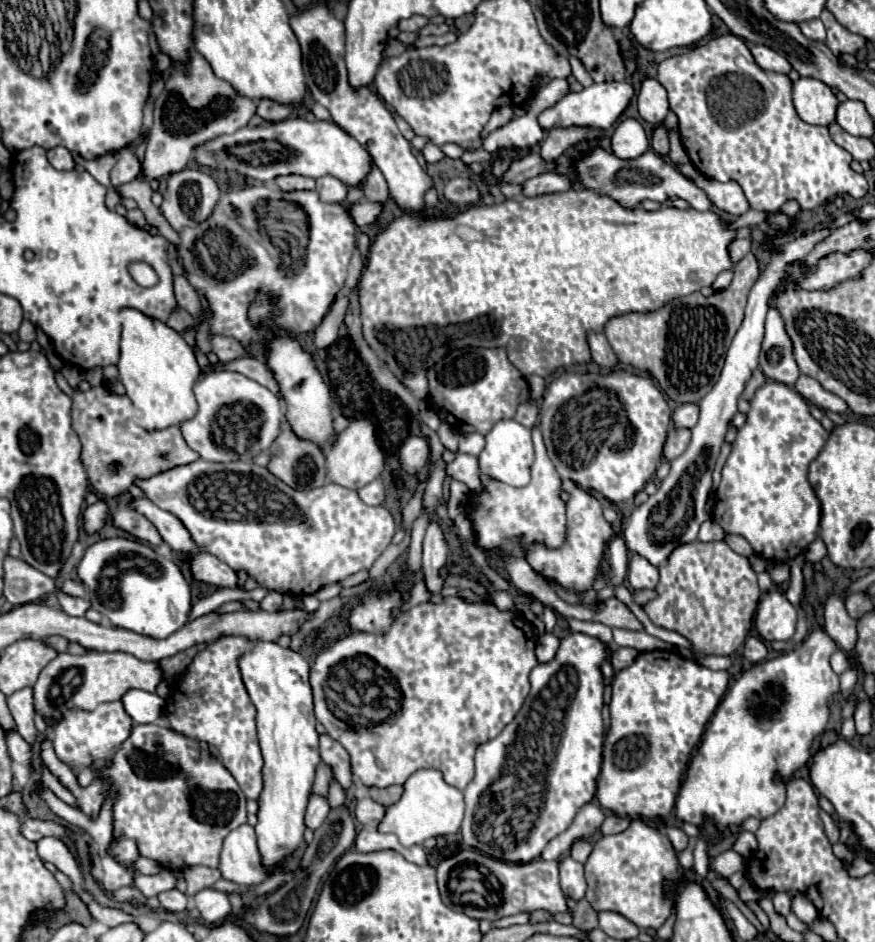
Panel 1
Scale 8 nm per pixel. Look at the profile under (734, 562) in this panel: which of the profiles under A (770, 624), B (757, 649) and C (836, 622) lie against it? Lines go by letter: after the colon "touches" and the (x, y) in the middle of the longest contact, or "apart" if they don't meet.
A: touches (756, 608)
B: touches (743, 643)
C: apart

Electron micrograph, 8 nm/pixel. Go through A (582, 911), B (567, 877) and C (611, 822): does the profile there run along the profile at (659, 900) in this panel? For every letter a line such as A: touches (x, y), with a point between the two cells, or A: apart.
A: touches (591, 905)
B: touches (585, 880)
C: touches (620, 832)

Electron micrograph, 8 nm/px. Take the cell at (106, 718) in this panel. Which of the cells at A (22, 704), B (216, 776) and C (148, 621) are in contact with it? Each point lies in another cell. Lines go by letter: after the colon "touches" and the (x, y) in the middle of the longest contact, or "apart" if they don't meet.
A: apart
B: touches (124, 740)
C: apart

